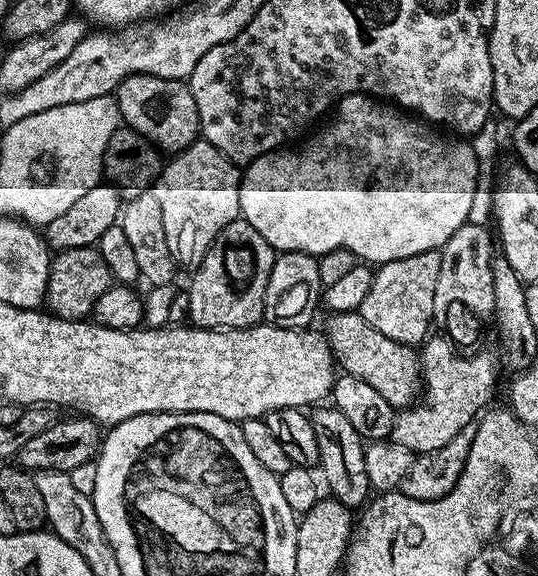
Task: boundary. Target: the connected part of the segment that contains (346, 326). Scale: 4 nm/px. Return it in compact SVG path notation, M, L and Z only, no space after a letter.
M359 312L330 313L327 318L324 336L330 344L337 368L345 376L369 383L373 389L380 391L383 399L388 399L395 411L409 409L419 400L423 387L417 348L396 343L394 339L388 339L388 335L380 335L380 331L376 331L376 327L364 320Z

